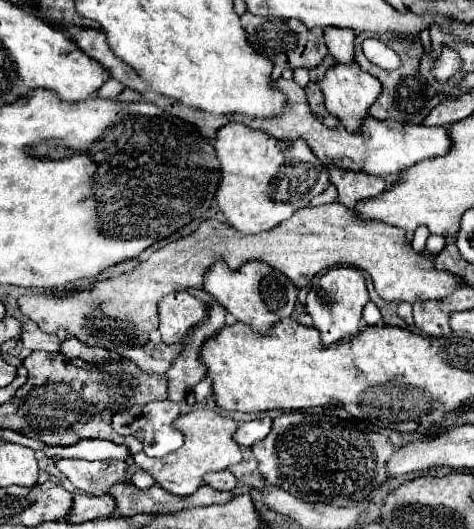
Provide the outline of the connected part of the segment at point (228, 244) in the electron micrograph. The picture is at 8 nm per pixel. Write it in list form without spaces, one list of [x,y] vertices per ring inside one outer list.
[[[334,202],[302,208],[286,222],[254,236],[240,234],[218,220],[204,220],[198,230],[154,250],[146,262],[138,262],[130,272],[98,280],[88,290],[68,290],[62,294],[46,292],[46,296],[24,294],[18,304],[20,310],[46,334],[66,330],[68,336],[106,350],[120,346],[146,346],[150,332],[158,328],[158,302],[172,292],[202,288],[204,270],[218,258],[232,258],[234,268],[252,258],[264,260],[292,278],[298,288],[304,288],[324,268],[356,266],[372,276],[378,296],[388,302],[446,298],[458,282],[452,274],[432,270],[432,266],[428,266],[430,254],[416,254],[404,230],[378,220],[364,220],[354,208]]]

